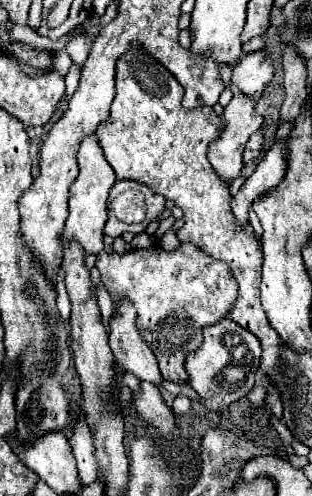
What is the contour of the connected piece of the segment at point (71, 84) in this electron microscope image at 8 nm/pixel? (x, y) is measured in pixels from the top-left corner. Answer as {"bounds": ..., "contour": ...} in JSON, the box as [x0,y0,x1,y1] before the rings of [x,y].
{"bounds":[65,64,81,96],"contour":[[[71,64],[71,68],[69,68],[67,74],[65,74],[67,92],[71,92],[71,96],[73,96],[73,92],[77,90],[77,84],[79,84],[79,72],[81,72],[81,68],[79,68],[77,64]]]}

